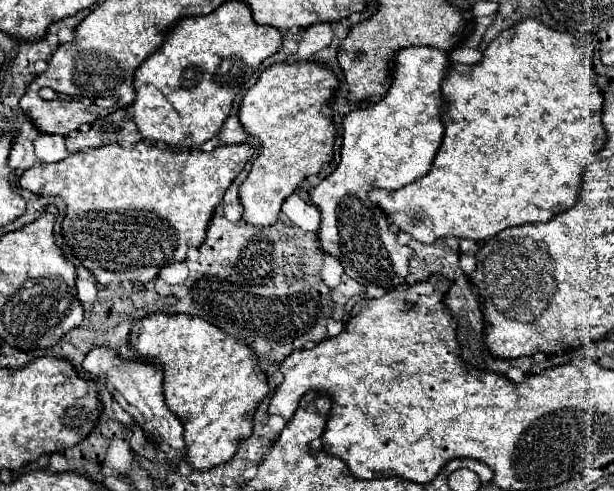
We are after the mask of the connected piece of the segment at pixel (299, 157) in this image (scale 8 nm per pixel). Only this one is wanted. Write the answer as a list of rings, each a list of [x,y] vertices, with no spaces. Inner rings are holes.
[[[300,61],[300,63],[278,63],[268,67],[254,87],[248,89],[240,103],[238,119],[244,125],[246,133],[260,141],[260,153],[256,161],[252,163],[252,169],[244,183],[240,185],[240,203],[244,207],[242,221],[256,227],[268,227],[278,221],[278,215],[282,211],[282,203],[288,195],[292,195],[298,187],[298,183],[322,169],[324,163],[332,161],[332,147],[334,147],[334,125],[332,119],[324,117],[320,113],[322,105],[328,103],[334,89],[338,87],[338,79],[326,65],[314,63],[314,61]]]

